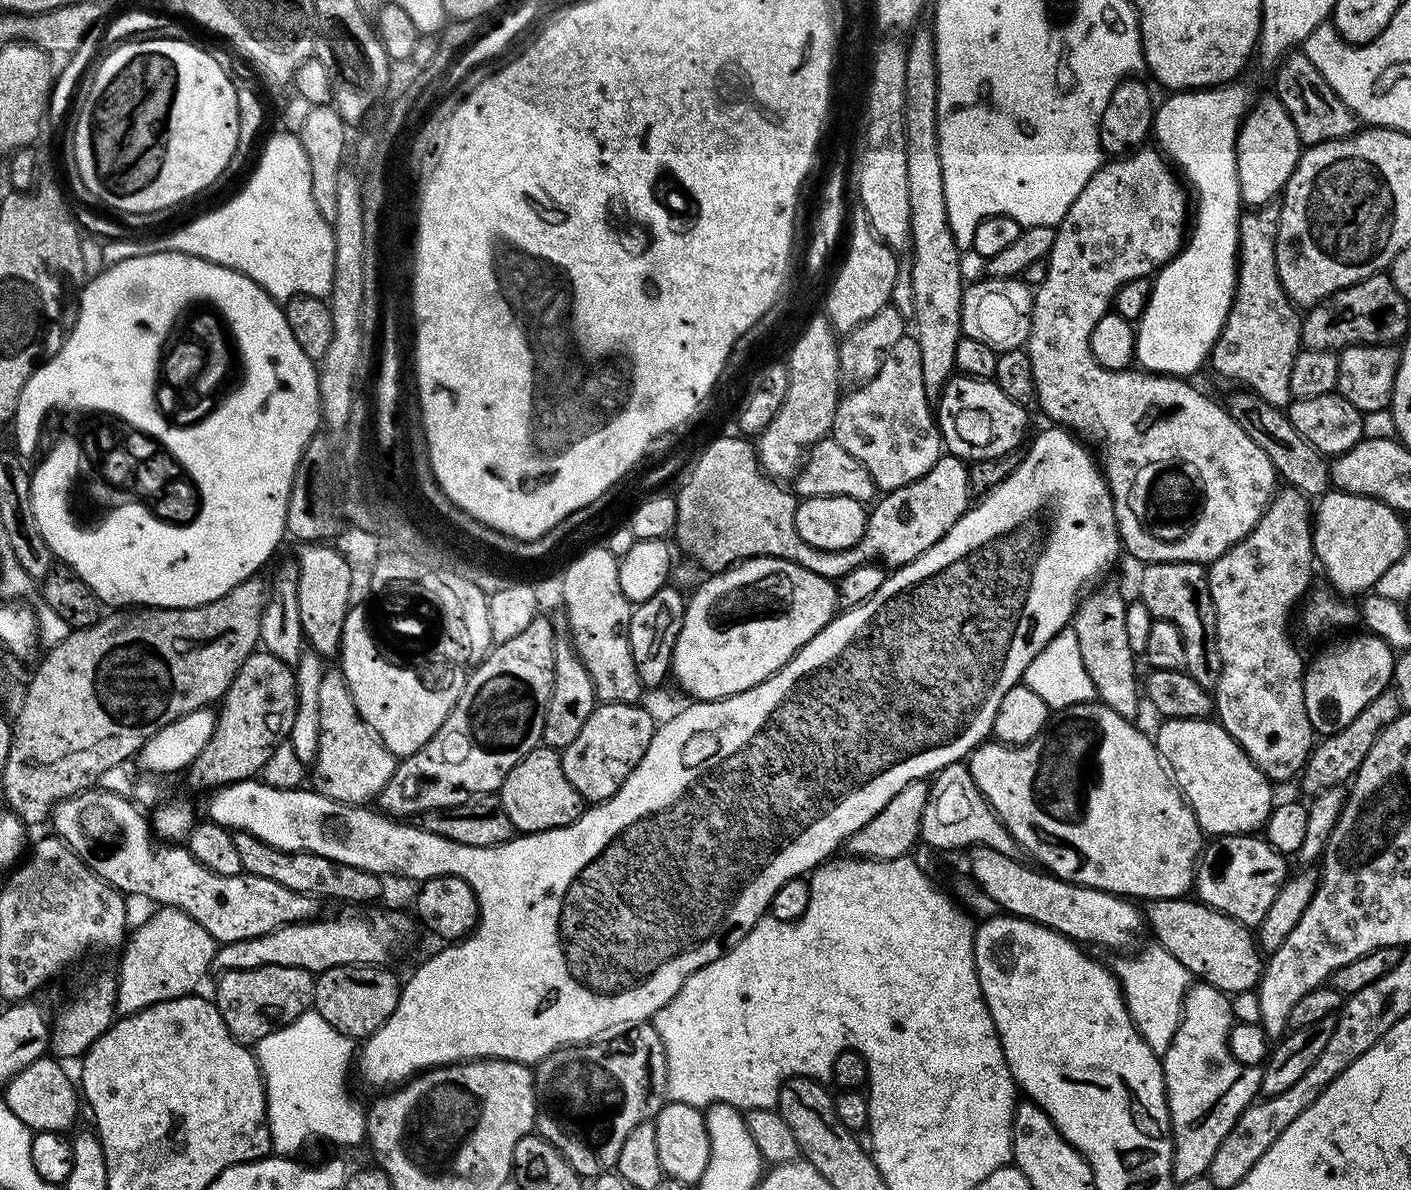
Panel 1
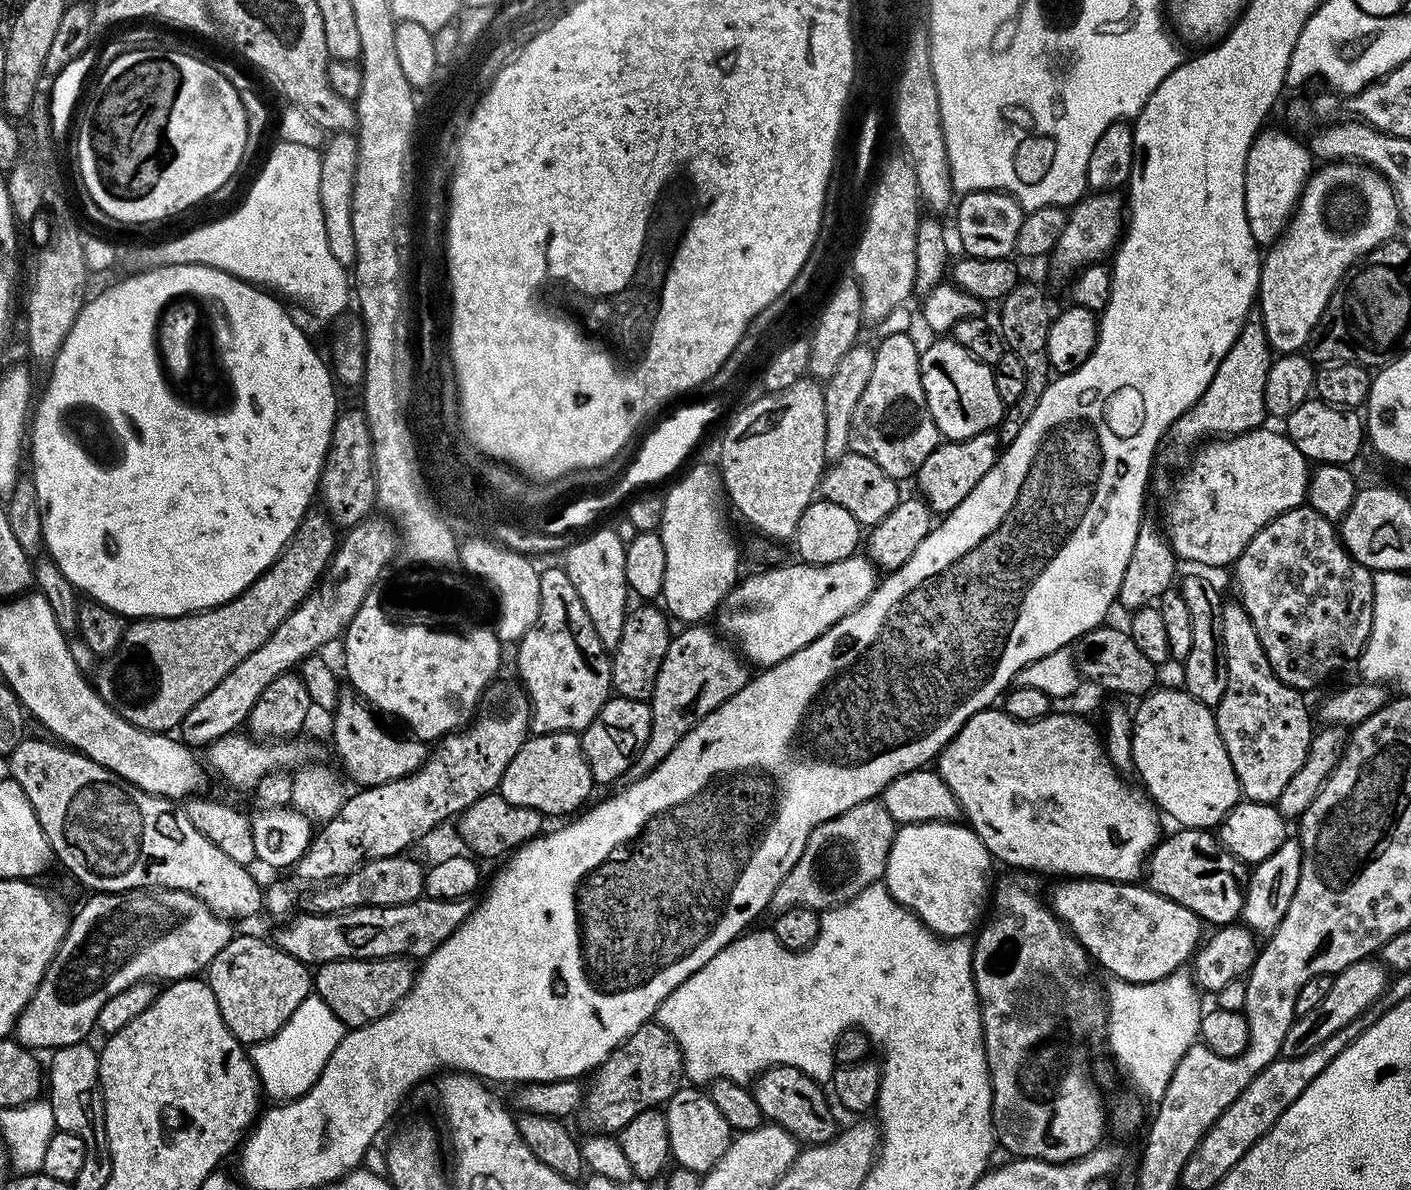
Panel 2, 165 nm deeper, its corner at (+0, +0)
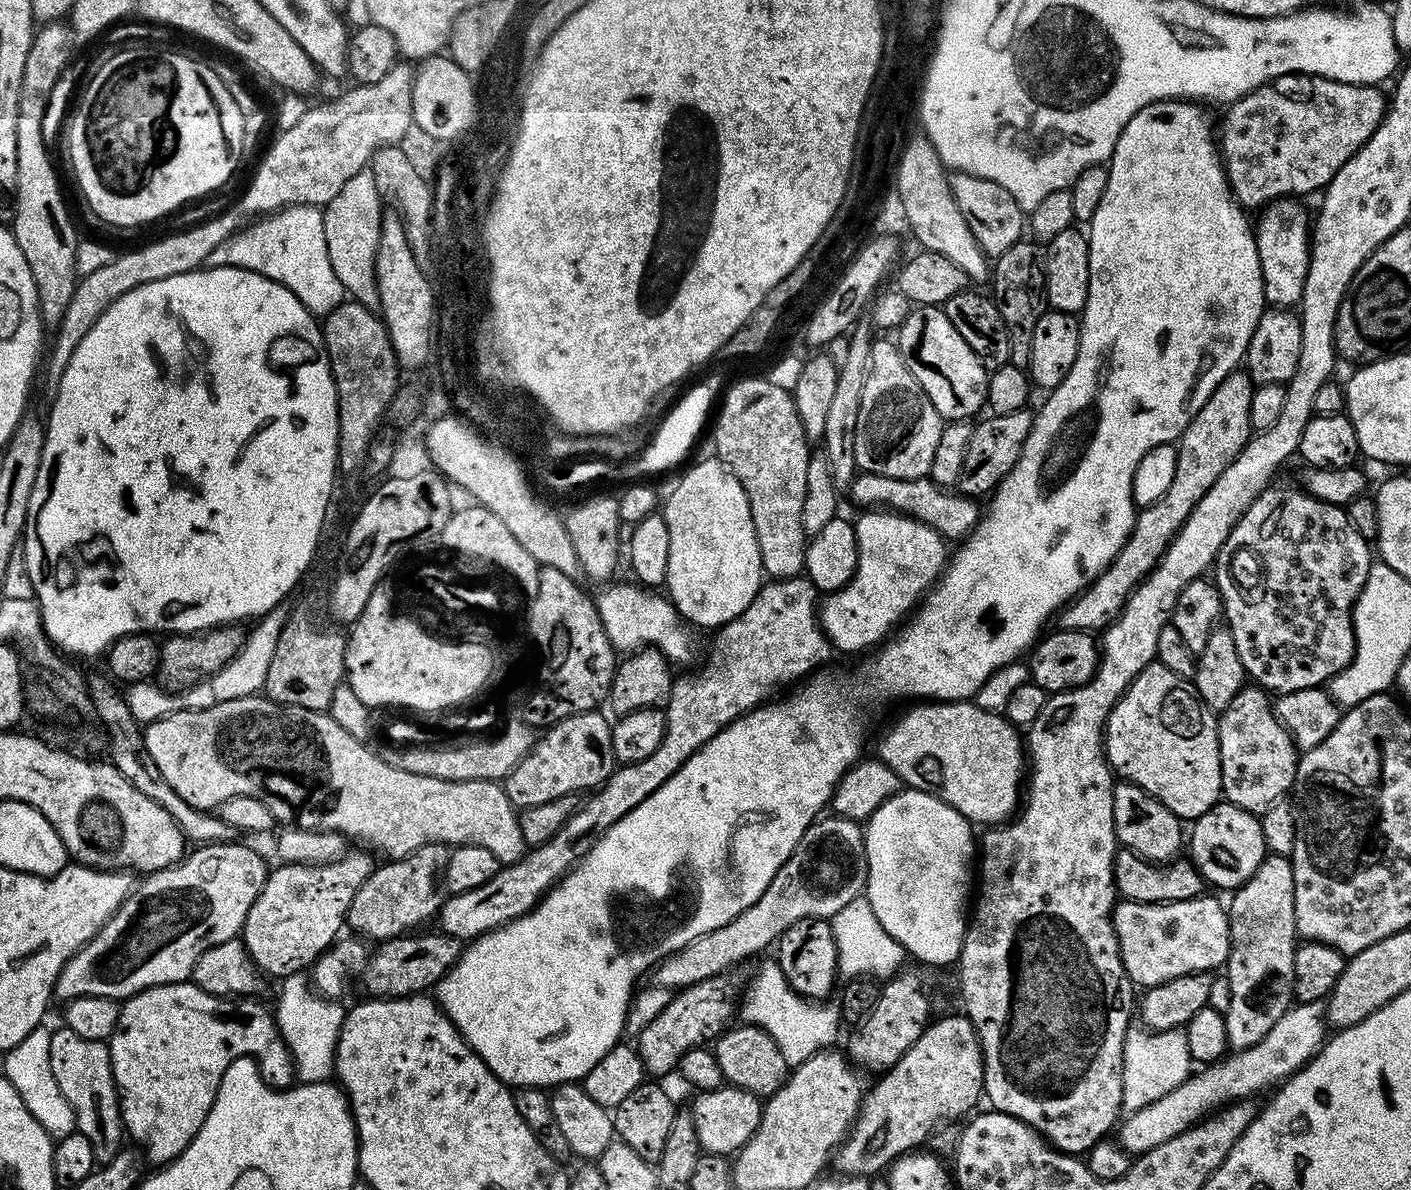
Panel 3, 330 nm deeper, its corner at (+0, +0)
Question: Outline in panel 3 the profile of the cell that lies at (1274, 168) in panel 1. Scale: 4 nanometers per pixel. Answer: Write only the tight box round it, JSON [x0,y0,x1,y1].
[1254,198,1310,310]

